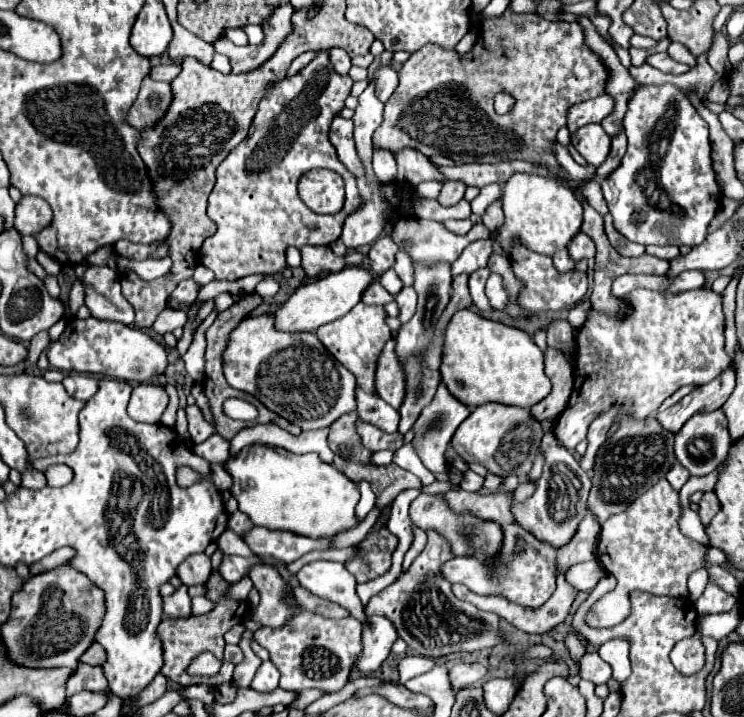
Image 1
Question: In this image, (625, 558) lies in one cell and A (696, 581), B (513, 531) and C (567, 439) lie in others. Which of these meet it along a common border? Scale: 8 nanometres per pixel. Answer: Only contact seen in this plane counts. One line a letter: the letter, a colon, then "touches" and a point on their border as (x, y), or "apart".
A: touches (687, 580)
B: apart
C: apart

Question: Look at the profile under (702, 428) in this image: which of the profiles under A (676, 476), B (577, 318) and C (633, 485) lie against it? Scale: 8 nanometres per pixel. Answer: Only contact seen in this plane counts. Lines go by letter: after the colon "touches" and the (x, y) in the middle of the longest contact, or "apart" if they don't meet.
A: touches (684, 468)
B: apart
C: touches (672, 449)

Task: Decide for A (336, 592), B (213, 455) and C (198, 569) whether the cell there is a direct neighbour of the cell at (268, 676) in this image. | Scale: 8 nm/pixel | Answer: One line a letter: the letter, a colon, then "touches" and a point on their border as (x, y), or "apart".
A: apart
B: apart
C: apart

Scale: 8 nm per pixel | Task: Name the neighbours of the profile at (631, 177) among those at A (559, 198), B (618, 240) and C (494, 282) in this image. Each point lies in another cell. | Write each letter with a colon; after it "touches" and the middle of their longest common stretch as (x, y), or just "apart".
A: apart
B: touches (621, 233)
C: apart

